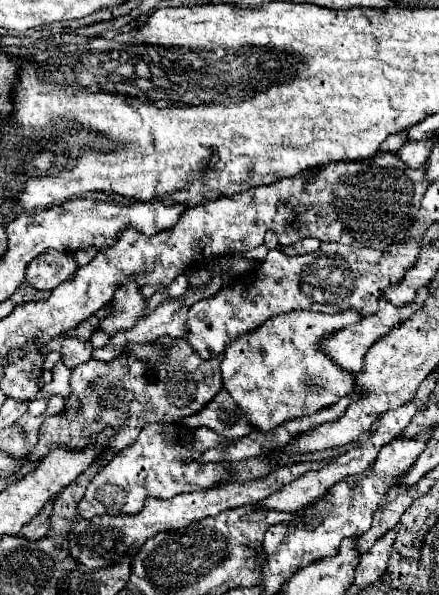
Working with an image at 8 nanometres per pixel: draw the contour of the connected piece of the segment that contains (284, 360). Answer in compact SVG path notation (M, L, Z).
M298 311L298 313L270 317L270 321L264 321L258 329L236 337L224 351L222 383L224 383L224 389L230 393L230 397L236 401L236 405L242 409L244 417L248 417L248 423L254 429L262 429L262 433L266 433L266 431L270 431L270 429L274 429L290 419L312 415L318 409L330 407L344 395L352 395L354 393L352 391L354 389L352 373L334 365L318 349L318 341L324 335L330 335L334 331L340 331L348 325L356 323L358 319L360 317L356 311L354 313L352 311L336 313L334 317L330 317L328 313L302 313L302 311Z

